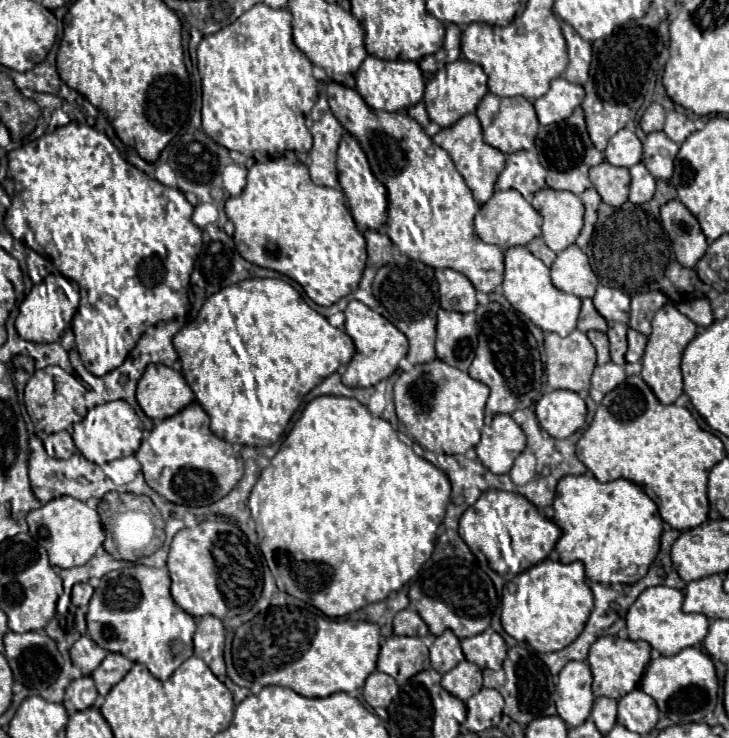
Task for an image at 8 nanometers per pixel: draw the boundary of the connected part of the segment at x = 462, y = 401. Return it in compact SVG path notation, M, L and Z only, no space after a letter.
M442 360L418 364L412 372L400 374L394 384L396 416L404 424L406 434L422 448L434 454L464 454L480 440L484 426L484 406L488 386L470 378L468 372L452 368Z

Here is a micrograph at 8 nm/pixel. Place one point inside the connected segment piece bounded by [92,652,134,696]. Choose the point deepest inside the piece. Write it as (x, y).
(114, 667)

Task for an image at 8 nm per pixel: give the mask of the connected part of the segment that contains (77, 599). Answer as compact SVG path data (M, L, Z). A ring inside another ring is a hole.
M88 582L78 583L72 588L71 601L74 602L76 606L82 606L82 608L84 608L84 606L88 604L88 600L92 598L92 592L94 592L94 588L92 588Z

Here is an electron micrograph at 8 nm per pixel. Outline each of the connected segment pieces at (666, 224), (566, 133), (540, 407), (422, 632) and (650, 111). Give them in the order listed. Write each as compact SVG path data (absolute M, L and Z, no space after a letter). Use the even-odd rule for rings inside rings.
M680 200L666 202L660 208L660 220L662 228L668 232L672 240L672 250L676 254L676 260L684 268L694 268L708 248L706 236L700 230L698 220Z
M576 108L576 112L560 124L540 126L538 136L536 136L536 150L540 156L540 164L548 172L548 186L554 190L574 192L576 196L580 196L586 188L592 186L592 182L588 180L588 170L592 166L604 162L604 152L594 148L588 132L586 132L582 108Z
M552 390L536 404L536 418L552 438L568 438L586 424L586 404L576 392Z
M412 608L400 610L394 616L394 632L400 636L428 636L428 626L424 624L424 620L420 618L420 614Z
M652 102L652 104L646 108L646 112L644 112L642 120L640 120L640 128L642 128L646 134L656 132L656 130L662 130L662 126L664 126L664 118L666 118L664 108L662 108L660 104Z

